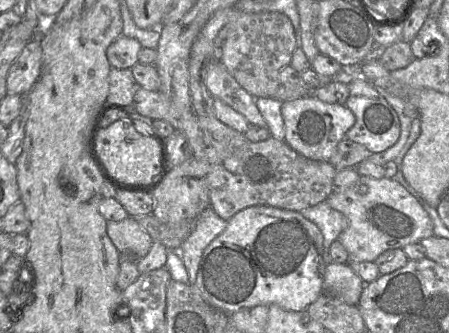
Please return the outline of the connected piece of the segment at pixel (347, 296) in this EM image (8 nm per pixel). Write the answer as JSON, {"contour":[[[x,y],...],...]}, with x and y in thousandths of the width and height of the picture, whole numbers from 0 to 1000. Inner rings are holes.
{"contour":[[[737,787],[724,805],[719,874],[746,886],[777,916],[797,916],[813,847],[775,790]]]}

